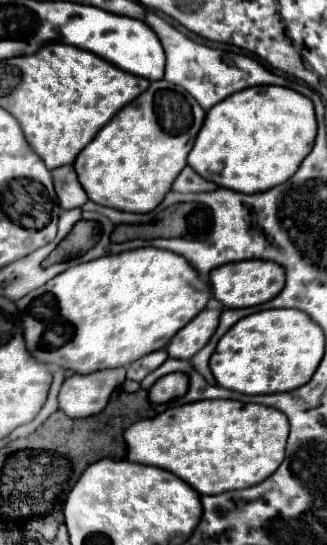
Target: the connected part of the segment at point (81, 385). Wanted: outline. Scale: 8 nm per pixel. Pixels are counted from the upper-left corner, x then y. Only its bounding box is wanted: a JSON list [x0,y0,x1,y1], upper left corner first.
[58,368,126,418]

